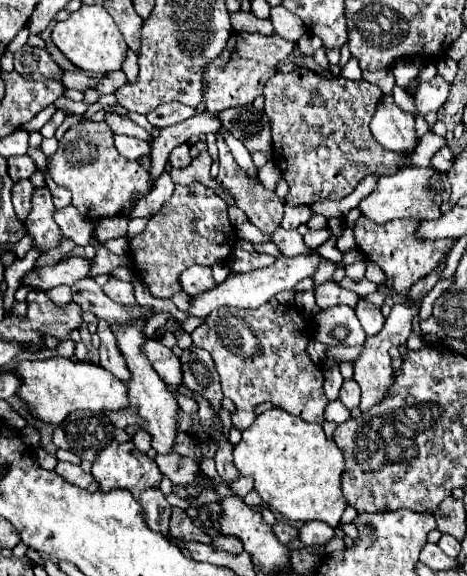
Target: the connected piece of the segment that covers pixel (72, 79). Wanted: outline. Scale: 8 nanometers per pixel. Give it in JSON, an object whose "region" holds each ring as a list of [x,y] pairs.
{"region":[[[65,71],[63,73],[63,87],[67,87],[67,89],[77,89],[77,91],[85,91],[87,87],[97,87],[99,85],[99,81],[95,79],[95,77],[87,77],[87,75],[83,75],[81,71]]]}

